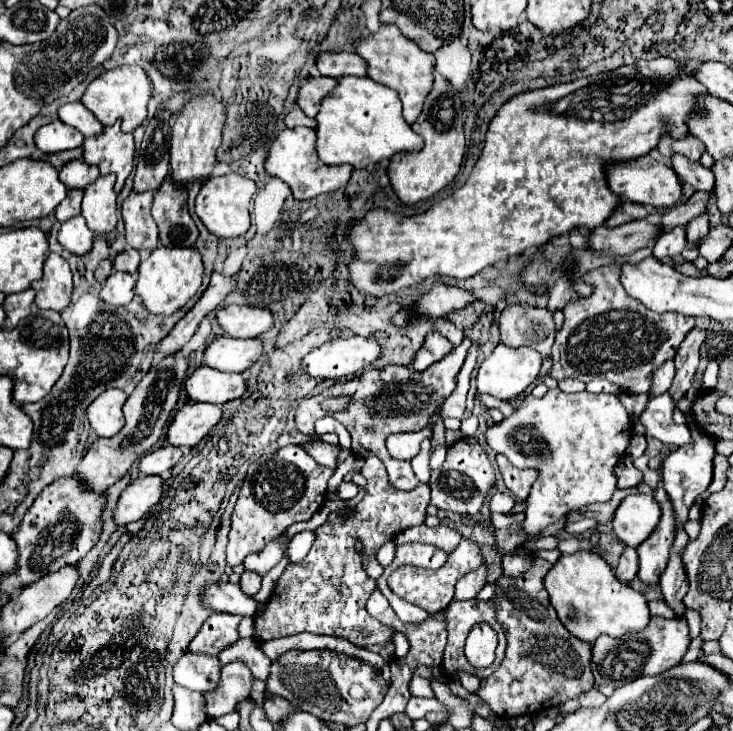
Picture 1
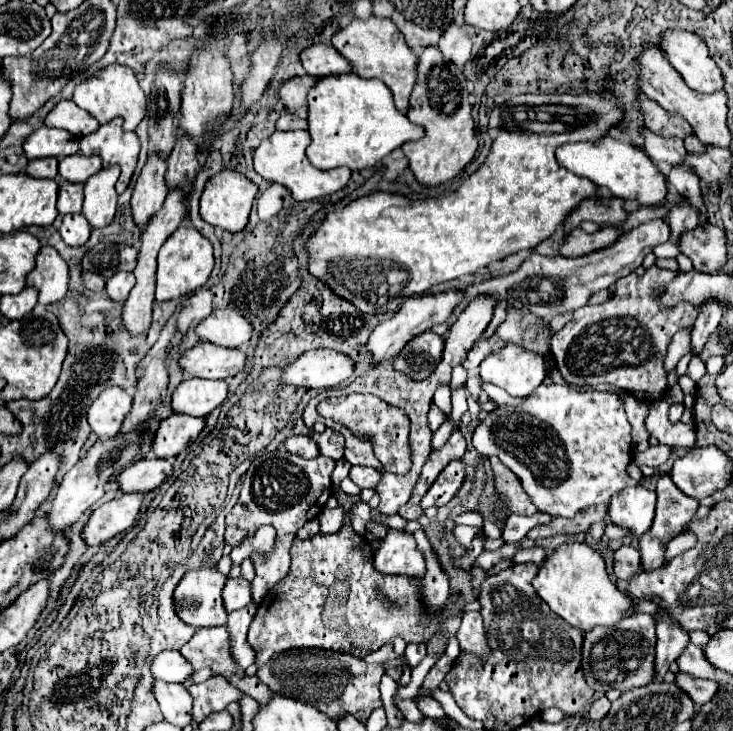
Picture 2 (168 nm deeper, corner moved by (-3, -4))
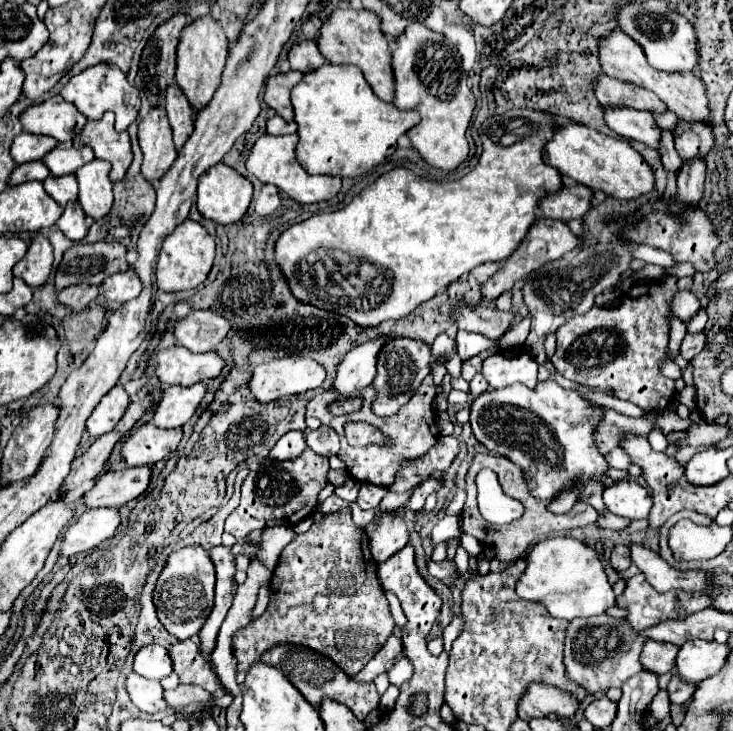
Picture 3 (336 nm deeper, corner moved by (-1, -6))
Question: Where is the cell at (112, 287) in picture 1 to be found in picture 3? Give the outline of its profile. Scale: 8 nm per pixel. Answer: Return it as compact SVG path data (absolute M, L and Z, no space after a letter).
M134 270L128 272L120 272L120 274L112 274L102 282L102 292L108 300L112 302L128 302L132 298L136 298L140 294L140 278L136 276Z

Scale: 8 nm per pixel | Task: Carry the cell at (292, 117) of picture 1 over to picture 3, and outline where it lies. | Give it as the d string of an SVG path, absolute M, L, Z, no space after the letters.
M272 116L268 120L268 128L266 132L268 134L294 134L298 128L296 122L286 122L282 116Z

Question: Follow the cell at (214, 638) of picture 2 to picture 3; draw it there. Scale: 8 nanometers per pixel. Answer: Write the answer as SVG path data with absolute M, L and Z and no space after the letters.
M184 640L170 646L168 652L174 662L174 672L180 676L182 684L202 686L214 696L226 694L226 688L220 684L212 662L202 654L198 644L194 644L192 640Z

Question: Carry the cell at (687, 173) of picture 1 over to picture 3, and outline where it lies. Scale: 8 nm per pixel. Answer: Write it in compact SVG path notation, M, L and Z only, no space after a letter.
M604 108L608 126L622 138L638 140L642 144L648 144L650 148L658 148L662 140L662 130L654 122L650 112L636 112L632 108Z

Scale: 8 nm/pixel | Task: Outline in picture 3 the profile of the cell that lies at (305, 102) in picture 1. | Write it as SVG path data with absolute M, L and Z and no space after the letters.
M294 70L268 78L268 84L266 84L266 90L264 90L264 100L284 120L294 120L294 106L292 106L292 100L290 100L290 92L302 78L304 78L304 74L294 72Z

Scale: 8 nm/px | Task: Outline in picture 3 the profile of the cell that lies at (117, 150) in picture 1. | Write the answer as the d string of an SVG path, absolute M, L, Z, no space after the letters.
M106 112L102 120L88 122L88 128L80 136L74 138L74 146L90 146L100 160L108 160L112 164L110 178L112 182L120 182L126 176L126 170L132 162L130 138L128 132L114 130L114 116Z

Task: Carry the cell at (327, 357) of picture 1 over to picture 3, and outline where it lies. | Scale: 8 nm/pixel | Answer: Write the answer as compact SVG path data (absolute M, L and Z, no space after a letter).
M280 358L268 364L260 364L248 386L260 404L272 400L304 394L312 388L320 388L326 380L326 370L320 362L312 358Z

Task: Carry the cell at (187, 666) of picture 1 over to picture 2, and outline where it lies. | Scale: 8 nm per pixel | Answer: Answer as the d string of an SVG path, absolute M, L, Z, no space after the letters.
M164 650L150 662L150 672L156 680L164 682L184 682L190 674L194 674L190 662L182 658L178 650Z

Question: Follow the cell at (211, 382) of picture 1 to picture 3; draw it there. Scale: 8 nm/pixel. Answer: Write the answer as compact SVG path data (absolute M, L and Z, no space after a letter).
M206 384L194 386L168 386L162 400L154 408L152 424L158 428L180 428L184 426L206 396Z

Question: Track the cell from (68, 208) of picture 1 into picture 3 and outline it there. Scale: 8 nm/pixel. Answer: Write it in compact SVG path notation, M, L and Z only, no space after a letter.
M48 176L48 180L44 180L44 188L60 206L66 206L68 202L78 200L76 176L60 176L60 178Z

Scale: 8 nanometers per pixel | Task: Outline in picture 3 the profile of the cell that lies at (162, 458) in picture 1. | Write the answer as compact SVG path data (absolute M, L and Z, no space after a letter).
M150 466L110 470L96 480L96 486L84 494L82 502L88 508L96 508L96 506L120 508L130 500L142 496L148 490L150 480L152 480Z

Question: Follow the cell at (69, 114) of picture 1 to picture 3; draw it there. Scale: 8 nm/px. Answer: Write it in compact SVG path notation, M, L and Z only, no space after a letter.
M62 96L48 98L22 114L24 130L32 134L54 136L60 142L70 142L76 134L84 130L86 122L88 122L86 116L82 116Z

